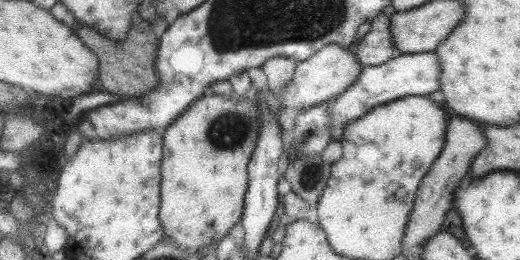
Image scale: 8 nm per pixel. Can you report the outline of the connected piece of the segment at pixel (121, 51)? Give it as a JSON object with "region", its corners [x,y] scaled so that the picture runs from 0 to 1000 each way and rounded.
{"region":[[[262,73],[235,162],[210,154],[187,112],[150,88],[140,104],[144,131],[169,177],[169,185],[188,219],[188,327],[194,346],[227,362],[233,377],[269,373],[283,350],[294,350],[304,331],[300,285],[300,204],[304,165],[294,119],[294,96],[285,81]]]}

